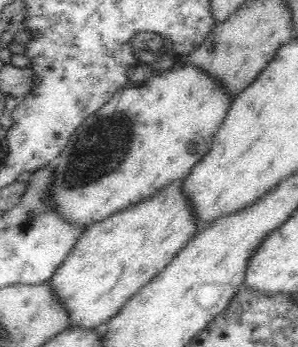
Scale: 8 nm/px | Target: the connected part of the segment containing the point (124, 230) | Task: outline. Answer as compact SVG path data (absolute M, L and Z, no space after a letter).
M183 180L157 192L153 198L127 210L121 210L111 218L105 218L105 221L93 224L83 231L65 261L57 266L48 280L53 299L61 303L68 314L70 330L101 329L109 319L119 314L121 307L133 294L156 277L189 243L198 230L198 220L184 196L181 182Z

